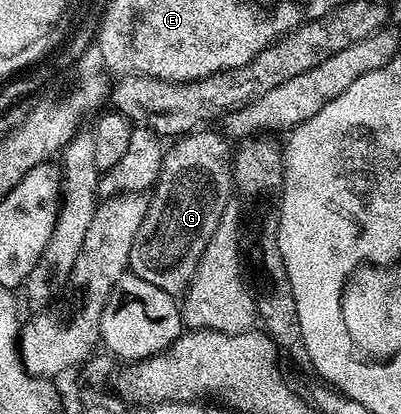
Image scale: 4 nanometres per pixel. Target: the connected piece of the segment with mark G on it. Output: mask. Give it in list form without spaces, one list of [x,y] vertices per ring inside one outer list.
[[[198,128],[189,134],[183,134],[171,146],[165,147],[162,172],[152,187],[150,207],[140,224],[140,232],[136,232],[136,240],[132,240],[129,273],[140,276],[140,280],[148,280],[148,284],[156,284],[164,292],[175,296],[181,295],[192,280],[198,267],[200,256],[212,240],[212,232],[220,224],[224,212],[231,205],[232,195],[232,150],[227,139],[214,128]]]

